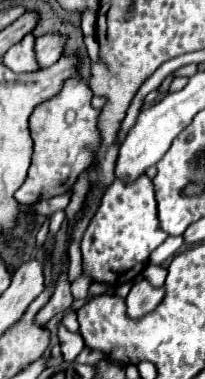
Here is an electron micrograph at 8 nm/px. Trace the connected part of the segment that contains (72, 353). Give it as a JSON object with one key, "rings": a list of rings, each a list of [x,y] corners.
{"rings":[[[62,321],[58,323],[58,341],[62,347],[64,361],[74,361],[78,357],[78,353],[84,349],[84,339],[78,333],[68,331]]]}

